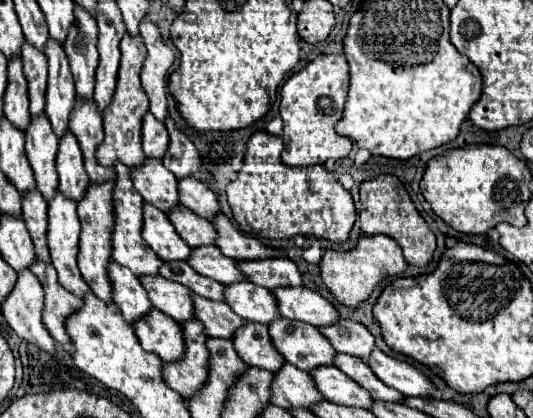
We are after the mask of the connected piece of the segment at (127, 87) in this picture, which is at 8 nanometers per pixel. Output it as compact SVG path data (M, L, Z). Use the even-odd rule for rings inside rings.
M127 32L123 36L119 48L121 48L121 62L119 62L119 72L117 72L117 86L115 86L111 104L103 110L105 138L99 144L99 148L95 150L95 158L101 166L107 166L107 168L111 168L115 160L121 160L129 168L135 168L135 166L143 164L143 160L145 160L145 154L141 150L141 120L143 120L143 114L149 110L149 100L141 86L139 72L141 72L141 64L143 64L143 58L147 56L147 52L145 52L141 34L131 36Z

